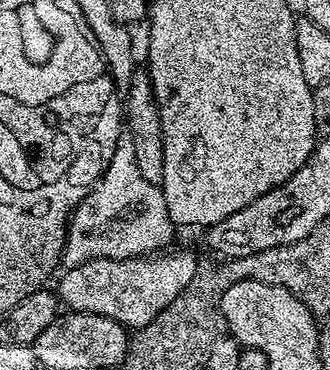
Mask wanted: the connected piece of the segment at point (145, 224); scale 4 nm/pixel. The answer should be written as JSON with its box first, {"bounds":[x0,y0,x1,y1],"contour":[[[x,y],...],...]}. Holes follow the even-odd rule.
{"bounds":[47,138,177,268],"contour":[[[120,138],[106,171],[77,206],[72,199],[63,199],[63,207],[47,207],[47,215],[70,216],[69,223],[61,223],[61,229],[55,229],[55,255],[63,251],[64,268],[85,265],[85,261],[94,259],[146,257],[162,252],[170,244],[167,242],[177,227],[167,208],[163,188],[139,168],[138,157],[134,139]],[[61,237],[67,237],[66,242],[61,242]]]}

